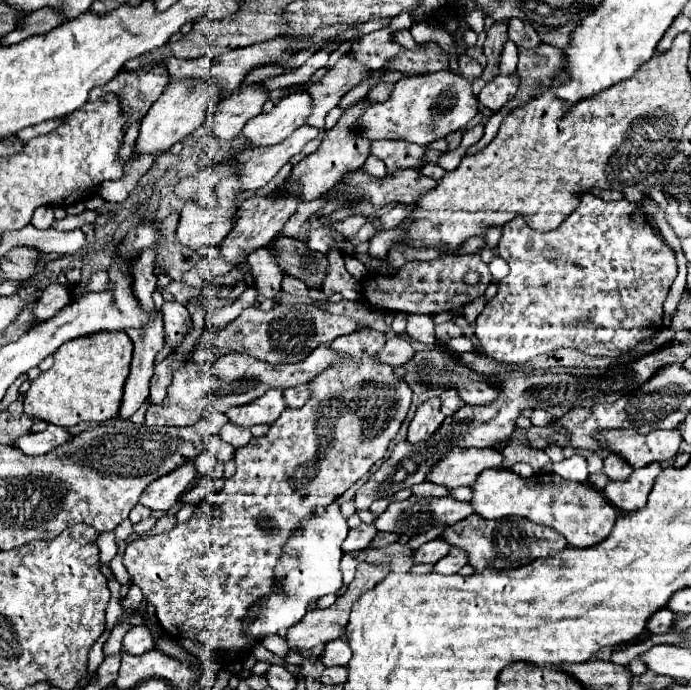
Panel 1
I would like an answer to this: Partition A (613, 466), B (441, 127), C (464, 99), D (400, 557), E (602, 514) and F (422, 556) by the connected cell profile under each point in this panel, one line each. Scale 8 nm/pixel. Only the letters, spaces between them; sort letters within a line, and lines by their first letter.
A
B C
D
E
F

